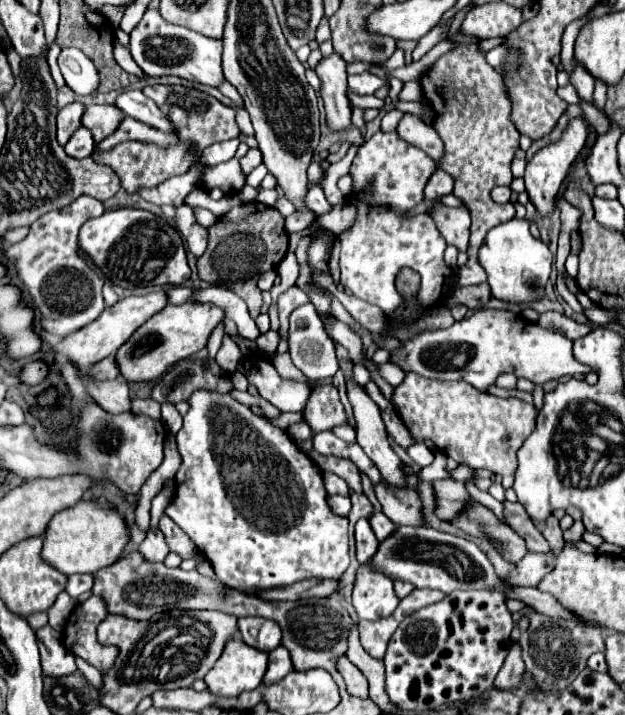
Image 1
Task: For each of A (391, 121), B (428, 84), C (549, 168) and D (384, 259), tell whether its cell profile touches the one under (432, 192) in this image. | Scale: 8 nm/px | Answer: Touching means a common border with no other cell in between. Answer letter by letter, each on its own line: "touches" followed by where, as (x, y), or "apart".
A: apart
B: touches (450, 175)
C: apart
D: touches (426, 184)

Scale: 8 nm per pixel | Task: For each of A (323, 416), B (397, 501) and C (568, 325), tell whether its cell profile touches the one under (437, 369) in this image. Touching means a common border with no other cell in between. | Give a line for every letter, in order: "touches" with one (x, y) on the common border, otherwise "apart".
A: apart
B: apart
C: touches (554, 331)

